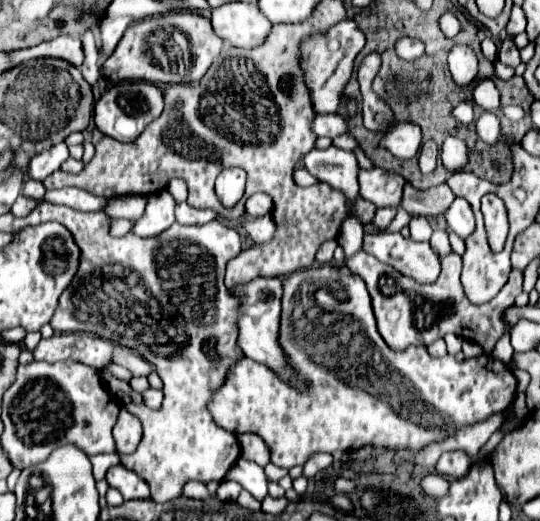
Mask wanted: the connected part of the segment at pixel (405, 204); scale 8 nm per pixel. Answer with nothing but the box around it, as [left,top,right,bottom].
[402,184,454,216]

